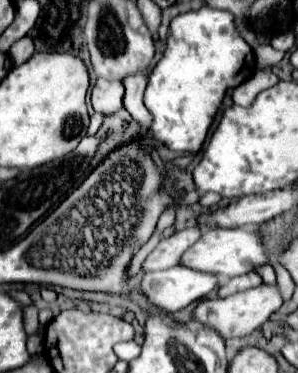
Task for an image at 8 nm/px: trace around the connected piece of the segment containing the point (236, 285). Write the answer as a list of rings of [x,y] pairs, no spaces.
[[[249,272],[249,274],[243,274],[243,276],[235,276],[231,278],[227,284],[223,284],[219,288],[219,296],[225,298],[225,296],[231,296],[235,292],[241,292],[241,290],[249,290],[249,288],[255,288],[259,286],[263,280],[257,272]]]

